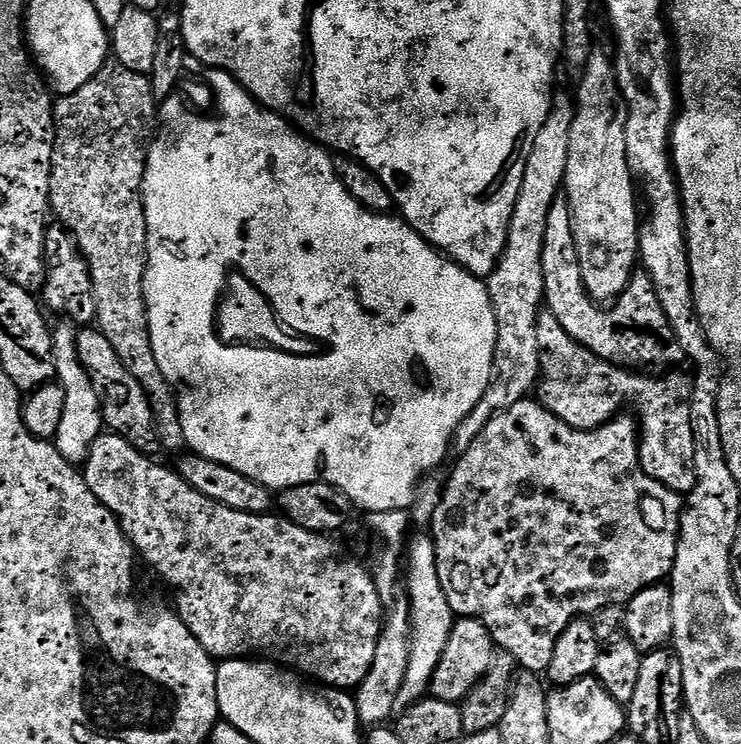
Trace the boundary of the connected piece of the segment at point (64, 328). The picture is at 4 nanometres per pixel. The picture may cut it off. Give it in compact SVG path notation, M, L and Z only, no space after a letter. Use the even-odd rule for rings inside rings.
M60 323L64 324L58 325L57 328L55 325L52 332L52 353L56 363L56 380L62 386L62 390L66 390L66 406L62 409L62 423L58 425L58 434L54 443L62 454L62 458L66 458L69 464L73 466L80 466L88 459L90 446L105 431L104 415L100 409L100 391L96 389L96 383L92 381L92 375L85 370L84 363L78 358L78 350L76 349L77 329L71 323Z

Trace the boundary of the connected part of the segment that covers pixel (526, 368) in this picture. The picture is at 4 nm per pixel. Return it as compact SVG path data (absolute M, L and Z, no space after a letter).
M557 91L552 97L552 109L548 111L542 130L538 130L538 138L534 138L534 146L530 150L530 158L526 162L526 174L522 174L522 190L518 190L518 202L514 206L514 214L508 227L508 241L504 253L500 256L496 269L487 277L490 302L494 306L496 319L496 349L494 350L494 366L490 386L486 386L486 394L482 394L482 402L474 406L474 410L458 426L454 437L457 449L468 448L482 430L486 430L486 422L525 399L528 392L537 387L540 378L540 351L538 350L538 318L544 304L544 283L542 282L542 246L546 242L546 218L550 218L550 208L561 195L566 178L566 162L570 159L570 126L574 122L576 105L573 97Z

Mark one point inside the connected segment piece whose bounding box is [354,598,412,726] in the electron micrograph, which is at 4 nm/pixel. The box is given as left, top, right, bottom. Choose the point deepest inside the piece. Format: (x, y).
(375, 698)

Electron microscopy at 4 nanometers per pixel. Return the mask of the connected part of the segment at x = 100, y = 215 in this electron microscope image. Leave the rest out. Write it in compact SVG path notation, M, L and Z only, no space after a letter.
M115 62L104 65L95 80L86 82L77 92L60 96L55 101L56 141L52 155L52 207L61 225L71 232L90 266L96 299L96 319L101 334L114 346L122 364L142 386L150 402L152 418L156 425L159 447L180 454L186 441L182 430L180 408L176 405L176 389L164 377L154 358L150 342L148 307L144 301L144 275L148 265L148 227L144 213L144 171L148 165L148 150L153 143L152 131L156 128L158 101L152 92L151 79L143 72L126 70Z

